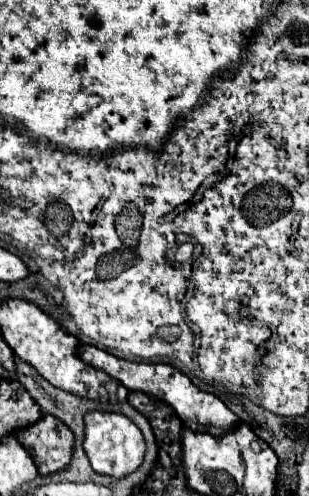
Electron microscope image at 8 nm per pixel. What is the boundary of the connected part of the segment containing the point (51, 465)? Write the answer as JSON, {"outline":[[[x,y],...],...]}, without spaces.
{"outline":[[[44,414],[36,424],[30,424],[30,428],[20,428],[14,436],[32,456],[34,464],[38,464],[40,474],[58,472],[70,462],[74,436],[62,420],[50,414]]]}

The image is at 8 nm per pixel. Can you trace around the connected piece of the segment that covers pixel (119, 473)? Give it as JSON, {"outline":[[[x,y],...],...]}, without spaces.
{"outline":[[[86,412],[84,416],[84,452],[92,464],[92,468],[98,474],[114,476],[114,478],[124,478],[130,472],[134,472],[142,464],[144,456],[144,438],[140,428],[128,420],[124,414],[118,412]]]}

